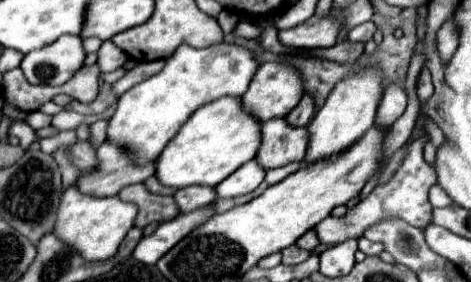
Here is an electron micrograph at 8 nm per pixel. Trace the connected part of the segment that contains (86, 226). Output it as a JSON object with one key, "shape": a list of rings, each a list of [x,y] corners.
{"shape":[[[70,186],[60,200],[56,224],[54,224],[54,234],[64,244],[72,246],[86,262],[108,260],[116,254],[120,242],[124,240],[128,230],[134,226],[136,212],[138,210],[134,204],[122,202],[118,196],[112,196],[112,198],[84,196],[76,190],[76,186]]]}

